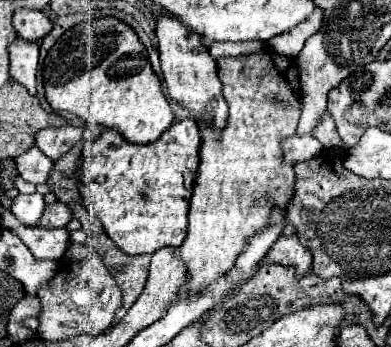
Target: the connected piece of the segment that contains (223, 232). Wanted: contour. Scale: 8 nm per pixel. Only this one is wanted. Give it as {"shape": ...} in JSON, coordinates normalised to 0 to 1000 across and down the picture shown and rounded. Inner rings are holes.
{"shape":[[[678,127],[673,144],[621,167],[560,167],[555,196],[570,236],[570,282],[586,305],[586,340],[581,363],[560,386],[550,386],[550,375],[514,375],[514,467],[483,599],[483,669],[448,726],[448,738],[458,738],[458,749],[468,749],[478,767],[488,847],[509,847],[509,836],[540,824],[550,801],[581,790],[581,778],[601,767],[601,744],[632,715],[632,686],[642,686],[642,674],[662,674],[662,663],[678,663],[683,640],[693,640],[693,594],[724,594],[729,622],[734,582],[744,582],[744,559],[754,559],[749,473],[724,467],[719,403],[760,380],[760,352],[775,311],[760,173],[708,156]]]}

